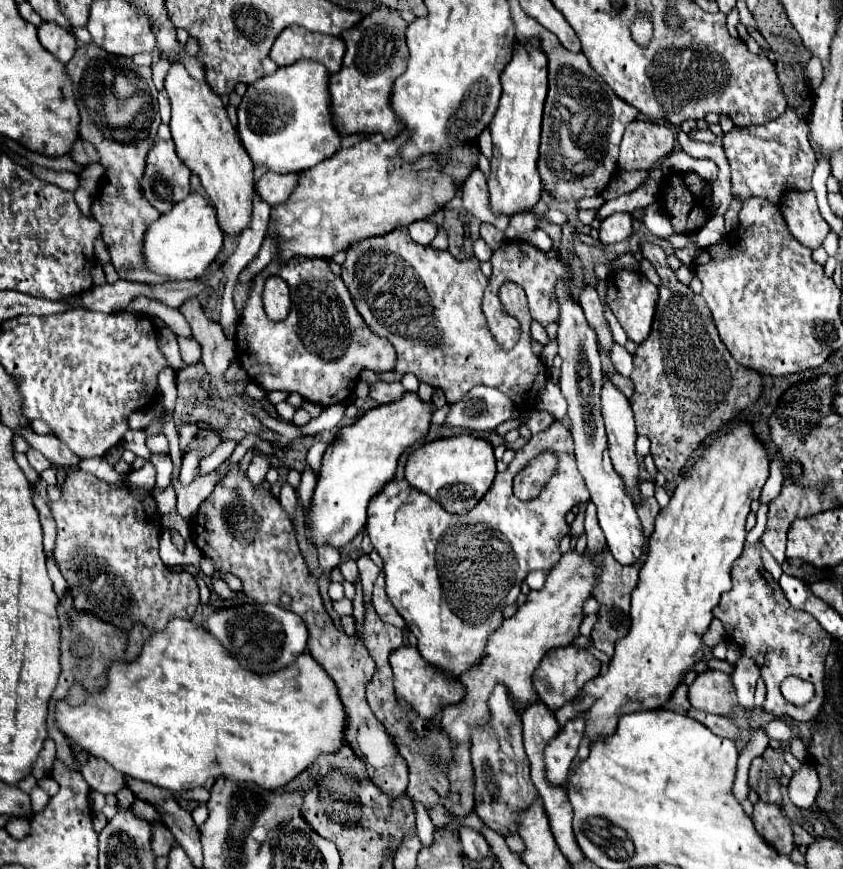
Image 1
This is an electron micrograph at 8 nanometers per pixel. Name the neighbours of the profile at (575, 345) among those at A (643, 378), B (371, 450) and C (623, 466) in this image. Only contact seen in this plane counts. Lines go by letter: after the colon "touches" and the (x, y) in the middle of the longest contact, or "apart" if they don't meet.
A: apart
B: apart
C: touches (607, 445)

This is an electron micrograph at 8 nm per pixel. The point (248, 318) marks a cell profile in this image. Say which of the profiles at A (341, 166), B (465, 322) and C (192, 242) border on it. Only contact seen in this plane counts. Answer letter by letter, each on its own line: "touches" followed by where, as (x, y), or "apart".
A: touches (300, 255)
B: touches (370, 331)
C: apart

